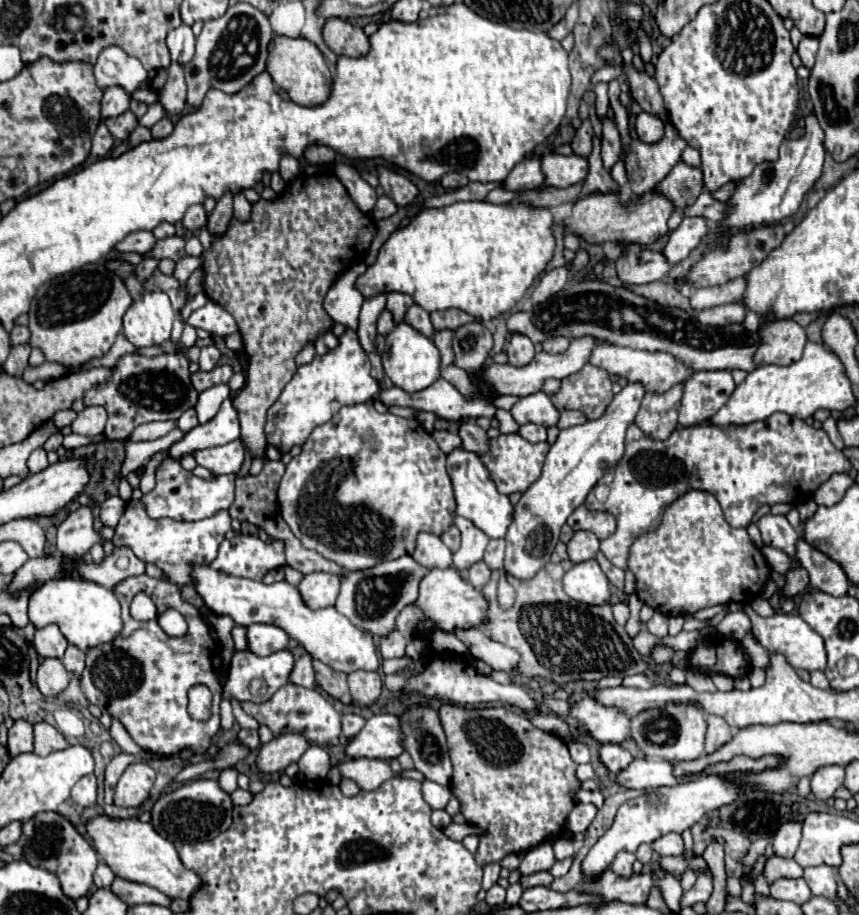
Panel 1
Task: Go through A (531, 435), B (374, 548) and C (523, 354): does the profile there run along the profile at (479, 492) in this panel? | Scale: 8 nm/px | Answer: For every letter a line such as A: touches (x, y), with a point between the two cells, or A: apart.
A: apart
B: touches (451, 484)
C: apart

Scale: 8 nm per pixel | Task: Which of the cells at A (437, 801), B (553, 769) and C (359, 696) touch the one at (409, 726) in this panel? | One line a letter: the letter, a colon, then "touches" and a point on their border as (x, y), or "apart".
A: touches (437, 783)
B: touches (447, 747)
C: apart

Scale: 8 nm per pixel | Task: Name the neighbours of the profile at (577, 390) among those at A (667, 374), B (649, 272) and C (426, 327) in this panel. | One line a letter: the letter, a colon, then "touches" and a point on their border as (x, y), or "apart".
A: touches (599, 368)
B: apart
C: apart

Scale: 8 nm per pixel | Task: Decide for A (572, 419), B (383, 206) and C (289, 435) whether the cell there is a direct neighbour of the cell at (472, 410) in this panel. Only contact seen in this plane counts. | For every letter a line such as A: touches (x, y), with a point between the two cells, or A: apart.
A: apart
B: apart
C: touches (378, 392)

